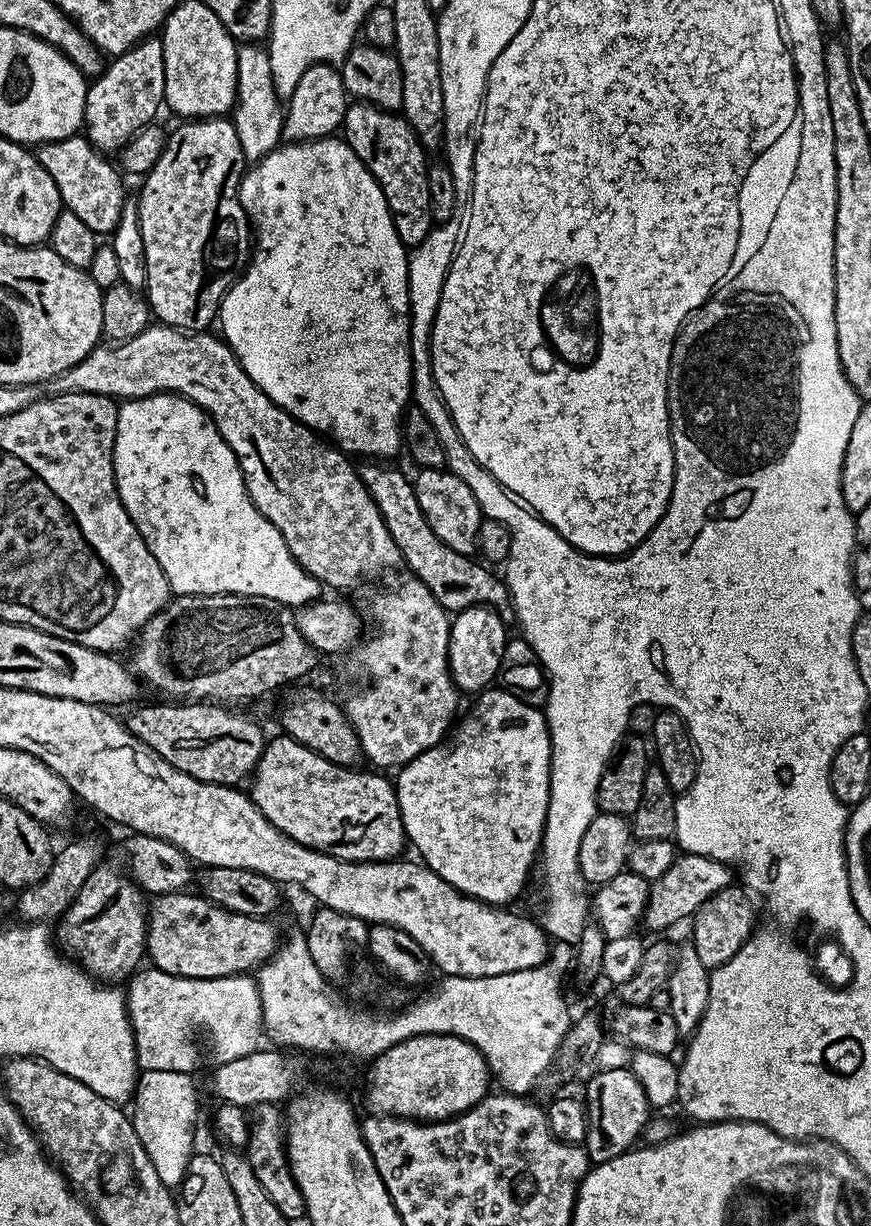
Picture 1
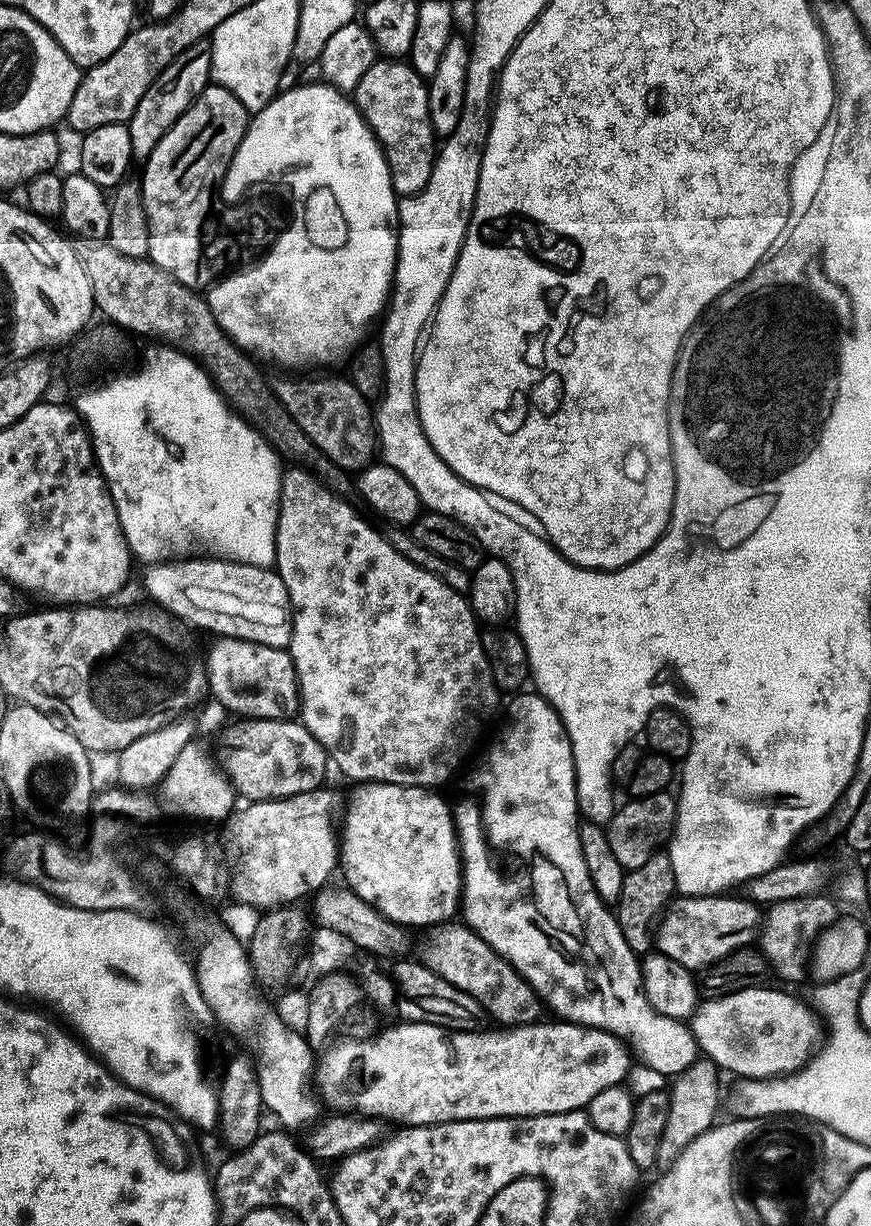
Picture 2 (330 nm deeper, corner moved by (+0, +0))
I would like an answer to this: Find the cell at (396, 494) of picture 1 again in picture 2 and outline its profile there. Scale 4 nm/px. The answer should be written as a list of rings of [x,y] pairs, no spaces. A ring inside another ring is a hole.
[[[296,374],[284,375],[288,376],[271,381],[270,391],[323,456],[345,470],[363,470],[373,463],[378,452],[374,412],[351,380],[343,375],[304,376],[301,380]]]

